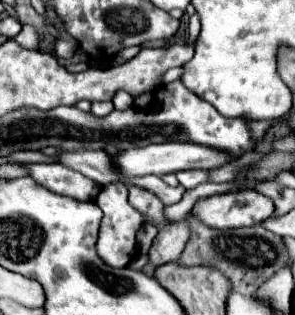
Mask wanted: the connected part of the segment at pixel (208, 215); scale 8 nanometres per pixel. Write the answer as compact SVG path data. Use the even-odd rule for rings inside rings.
M254 189L204 197L192 209L194 217L214 229L252 227L272 217L272 213L274 203Z

